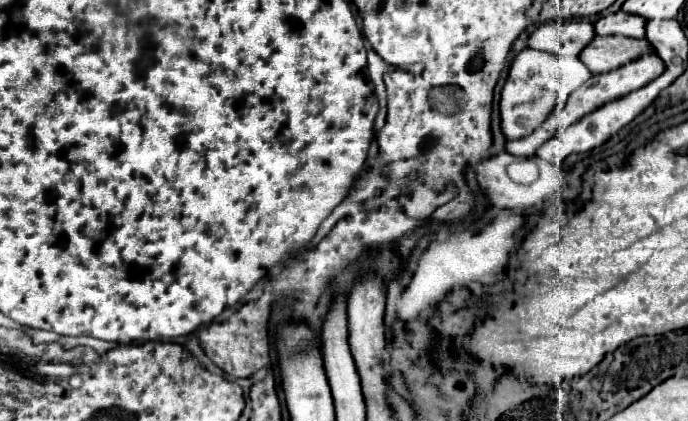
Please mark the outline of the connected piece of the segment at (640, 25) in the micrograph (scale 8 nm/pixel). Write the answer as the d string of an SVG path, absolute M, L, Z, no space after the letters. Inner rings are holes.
M613 12L601 16L595 24L595 34L599 36L609 36L609 34L619 34L619 36L629 36L629 38L643 38L645 36L645 18L635 16L635 14L625 14L625 12Z

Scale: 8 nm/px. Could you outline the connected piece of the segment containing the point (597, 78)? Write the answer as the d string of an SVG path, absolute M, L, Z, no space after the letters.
M645 54L645 58L637 58L637 60L633 60L633 62L629 62L629 64L621 66L621 68L617 68L617 70L603 72L603 74L593 74L593 78L589 78L589 82L583 82L577 90L573 90L573 92L569 94L569 98L567 98L563 110L553 108L551 114L547 116L547 120L545 120L535 132L531 132L529 136L519 138L519 140L507 140L505 150L507 150L509 154L515 154L515 156L535 156L537 148L539 148L543 142L547 142L549 138L553 138L553 136L557 134L557 130L567 128L569 124L577 122L577 120L583 118L585 114L597 110L599 106L603 106L603 104L607 104L607 102L611 102L611 100L617 100L617 98L621 98L621 96L625 96L625 94L629 94L629 92L633 92L633 90L639 90L641 86L645 86L647 82L651 82L653 78L657 78L661 72L663 72L663 62L661 62L661 58L659 58L657 54Z

